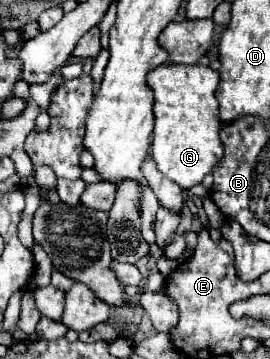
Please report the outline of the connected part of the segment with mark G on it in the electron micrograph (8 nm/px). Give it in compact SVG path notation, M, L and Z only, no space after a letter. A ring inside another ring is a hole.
M162 64L150 70L148 84L154 90L154 138L152 138L152 158L158 170L174 180L184 190L200 184L206 174L210 174L222 160L224 146L220 140L220 130L224 122L218 116L216 88L220 74L204 64Z

